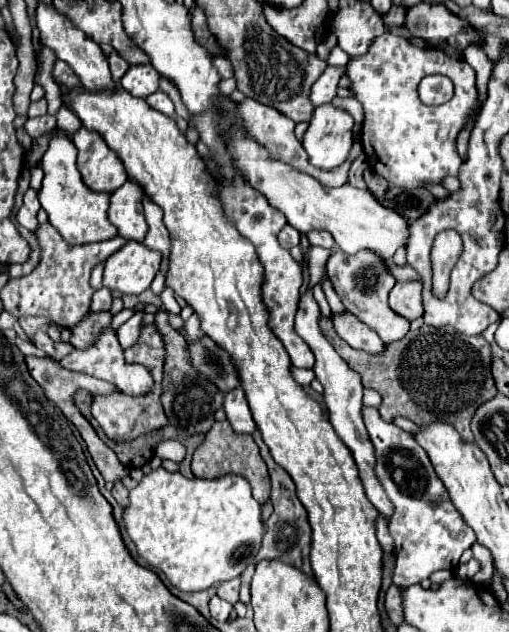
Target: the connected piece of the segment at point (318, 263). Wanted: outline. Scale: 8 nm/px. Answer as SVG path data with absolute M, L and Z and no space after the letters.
M311 247L309 263L307 263L309 285L317 285L317 283L321 283L321 277L323 277L323 273L325 273L325 265L327 265L327 259L331 257L331 253L333 253L333 251L329 251L329 249Z

